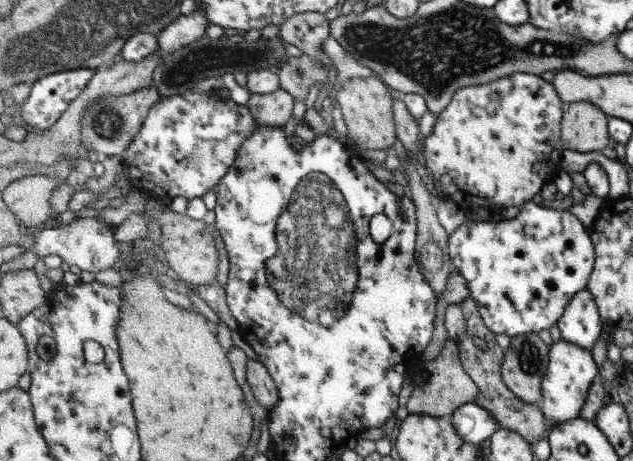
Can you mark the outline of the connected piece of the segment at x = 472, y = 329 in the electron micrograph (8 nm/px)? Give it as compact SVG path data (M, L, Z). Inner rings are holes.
M469 297L460 304L460 307L464 310L467 319L467 336L463 336L457 344L464 369L479 387L479 396L474 402L489 409L491 415L495 415L495 419L499 421L499 428L509 429L523 435L532 445L543 440L543 436L547 432L547 415L541 410L539 403L531 404L521 400L503 380L502 365L506 357L506 350L498 346L497 335L487 328L487 324L479 312L477 302ZM475 336L485 341L487 348L484 351L479 350L473 344Z

